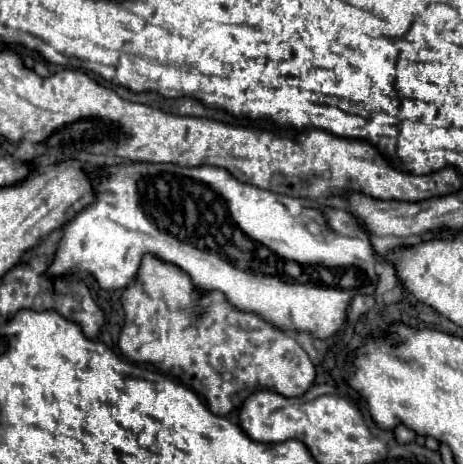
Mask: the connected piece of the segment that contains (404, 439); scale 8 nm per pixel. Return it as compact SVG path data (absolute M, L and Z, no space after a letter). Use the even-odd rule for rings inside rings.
M397 424L397 426L395 426L395 438L397 438L397 442L407 444L407 442L413 442L413 440L415 440L415 432L409 430L409 428L403 426L403 424Z

